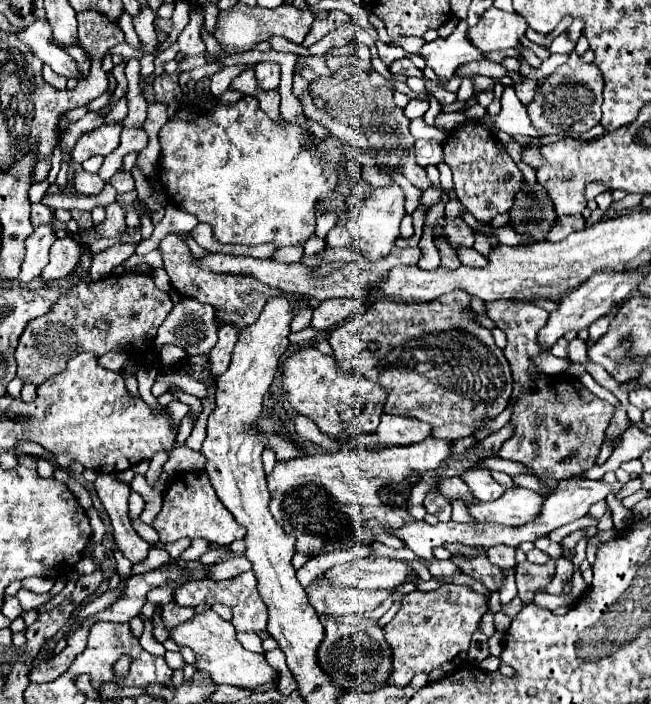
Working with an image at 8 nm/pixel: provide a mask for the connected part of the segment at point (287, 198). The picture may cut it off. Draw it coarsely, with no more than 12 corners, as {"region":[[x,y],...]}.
{"region":[[257,97],[171,119],[159,181],[221,243],[305,243],[337,185]]}

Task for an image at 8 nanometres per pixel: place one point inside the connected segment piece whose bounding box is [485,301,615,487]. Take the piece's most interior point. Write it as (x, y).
(558, 425)

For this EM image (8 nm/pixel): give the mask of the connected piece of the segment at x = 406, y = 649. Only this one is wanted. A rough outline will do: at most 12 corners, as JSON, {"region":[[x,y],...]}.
{"region":[[447,583],[405,595],[387,625],[389,683],[467,651],[487,597]]}

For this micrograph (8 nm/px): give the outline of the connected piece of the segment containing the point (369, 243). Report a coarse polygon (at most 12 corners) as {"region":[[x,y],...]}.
{"region":[[399,185],[375,189],[349,221],[367,261],[389,255],[405,215]]}

